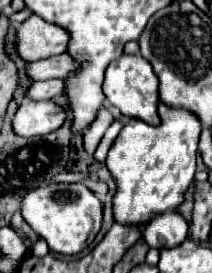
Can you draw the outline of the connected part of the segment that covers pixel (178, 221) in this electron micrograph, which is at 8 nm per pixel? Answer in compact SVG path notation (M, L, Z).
M166 212L152 218L142 236L150 248L174 248L188 238L188 222L178 212Z

